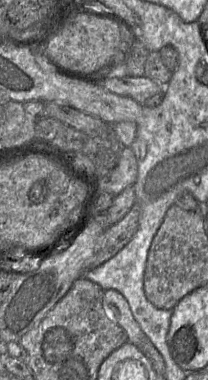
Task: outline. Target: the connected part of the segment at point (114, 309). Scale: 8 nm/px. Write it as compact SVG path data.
M108 289L104 291L103 299L111 317L125 331L127 341L139 345L147 335L136 322L125 297L114 289Z

